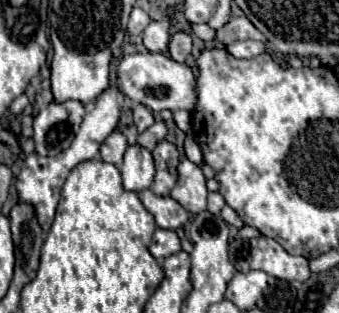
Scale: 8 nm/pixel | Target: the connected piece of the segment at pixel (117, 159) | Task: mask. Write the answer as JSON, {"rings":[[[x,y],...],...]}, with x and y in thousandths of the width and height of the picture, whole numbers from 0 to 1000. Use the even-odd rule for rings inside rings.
{"rings":[[[339,415],[298,460],[298,511],[304,518],[322,518],[322,524],[333,524],[333,530],[351,537],[357,518],[363,518],[369,479],[375,479],[375,441],[351,415]]]}

